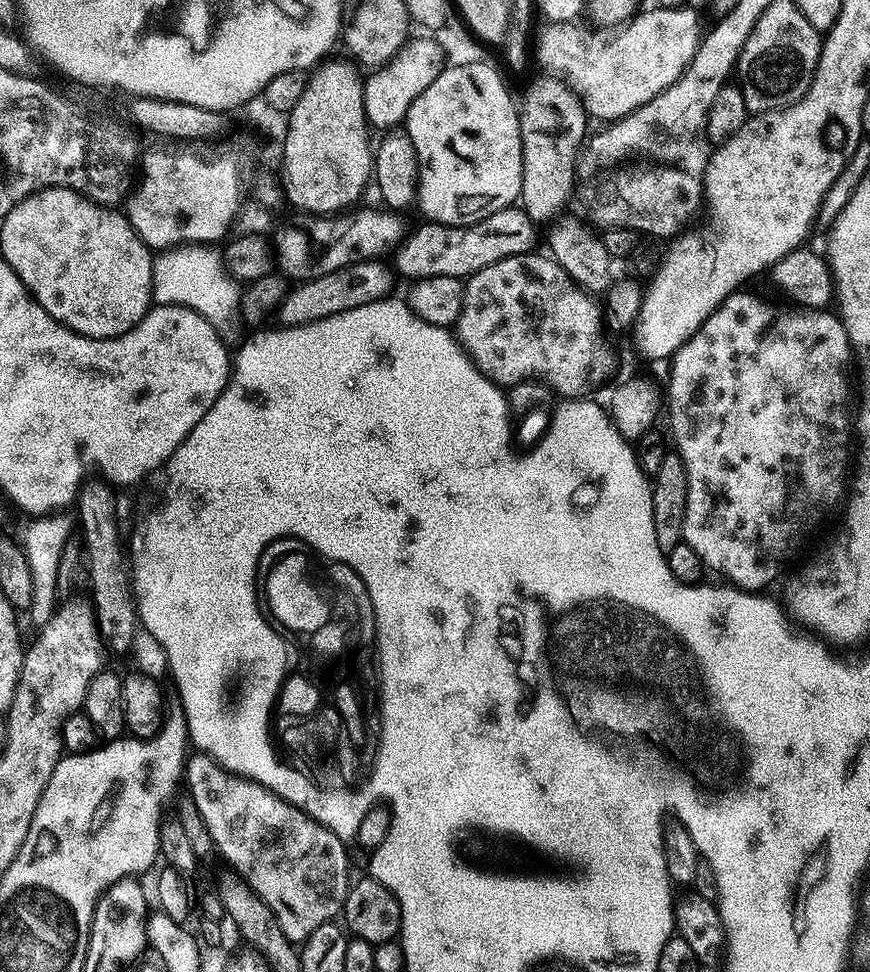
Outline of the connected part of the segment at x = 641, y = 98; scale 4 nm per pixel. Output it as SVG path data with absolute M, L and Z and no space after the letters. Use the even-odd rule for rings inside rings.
M690 8L643 9L617 31L616 38L604 41L587 37L573 21L547 21L535 31L532 56L544 67L541 69L564 76L578 92L589 117L604 122L621 120L668 89L690 66L702 36L698 16Z

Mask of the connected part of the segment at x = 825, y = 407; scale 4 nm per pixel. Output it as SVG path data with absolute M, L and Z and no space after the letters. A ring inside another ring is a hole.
M737 290L731 296L727 296L723 302L714 310L714 314L710 314L710 318L706 318L706 322L694 333L688 341L670 357L670 365L672 369L668 372L668 392L666 388L666 416L668 412L668 420L672 423L672 440L676 443L674 448L675 455L682 458L684 470L686 472L686 510L684 511L684 538L683 543L689 544L694 550L694 554L698 554L698 558L702 558L705 569L717 572L720 576L725 576L729 585L735 586L741 590L764 590L767 584L772 584L776 580L776 575L780 572L780 567L787 562L792 556L792 551L803 542L808 536L808 531L835 506L841 503L842 497L846 492L846 480L844 484L844 475L850 472L850 456L848 460L848 432L850 436L850 408L844 405L844 399L848 396L848 364L850 368L850 349L848 346L848 335L844 329L844 324L840 320L839 315L832 310L821 310L819 308L806 308L803 306L788 306L792 308L779 308L776 304L771 304L768 300L763 300L760 296L751 296L745 290Z

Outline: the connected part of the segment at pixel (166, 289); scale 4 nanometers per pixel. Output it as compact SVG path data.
M182 244L161 251L152 261L152 299L156 304L181 304L196 312L199 319L212 326L228 324L241 311L242 288L235 276L228 272L219 247L209 244Z

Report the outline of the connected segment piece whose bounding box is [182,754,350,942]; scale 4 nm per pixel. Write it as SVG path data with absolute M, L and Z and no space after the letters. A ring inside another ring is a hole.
M192 754L187 757L183 779L187 782L187 795L194 798L202 822L210 834L215 851L229 860L231 869L244 877L249 886L270 906L282 926L282 934L293 942L303 942L318 926L335 921L341 915L344 900L348 897L348 852L344 844L324 824L319 824L315 815L291 804L268 789L235 772L228 772L213 756Z

